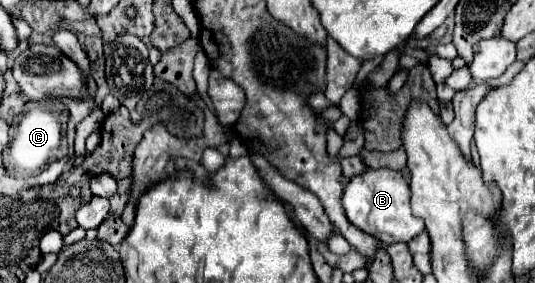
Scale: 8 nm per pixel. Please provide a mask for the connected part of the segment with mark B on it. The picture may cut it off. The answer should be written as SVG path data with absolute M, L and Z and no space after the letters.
M368 167L364 173L348 179L344 185L342 205L346 211L346 217L352 225L356 225L360 231L376 237L382 243L396 243L404 241L408 243L418 233L424 231L422 221L414 219L410 213L410 187L406 185L406 179L402 173L392 169L372 169Z

